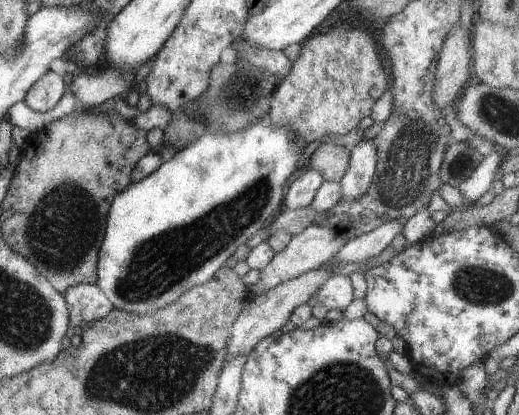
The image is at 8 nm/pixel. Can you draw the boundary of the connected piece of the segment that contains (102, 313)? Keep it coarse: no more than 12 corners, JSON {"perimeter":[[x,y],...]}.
{"perimeter":[[97,284],[63,294],[70,327],[89,327],[108,316],[112,301]]}

